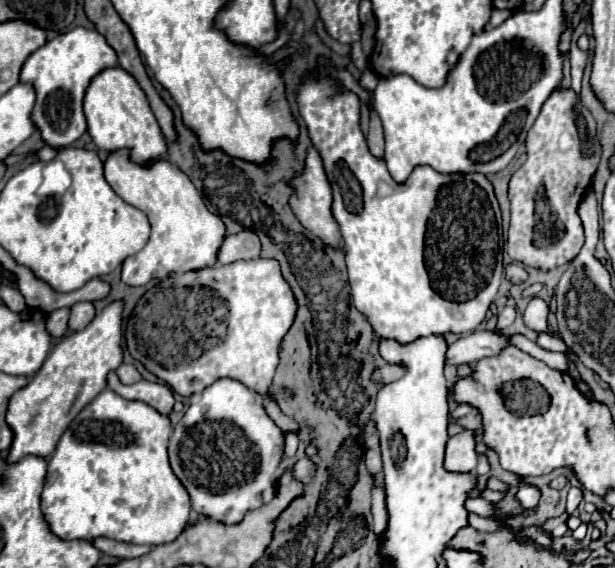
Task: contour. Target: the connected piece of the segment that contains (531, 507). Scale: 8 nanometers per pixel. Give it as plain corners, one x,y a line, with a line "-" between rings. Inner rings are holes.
523,479
517,483
517,501
519,501
519,507
523,509
521,513
525,513
525,511
535,511
539,499
541,499
541,489
539,489
539,487
529,485
529,483
525,483

